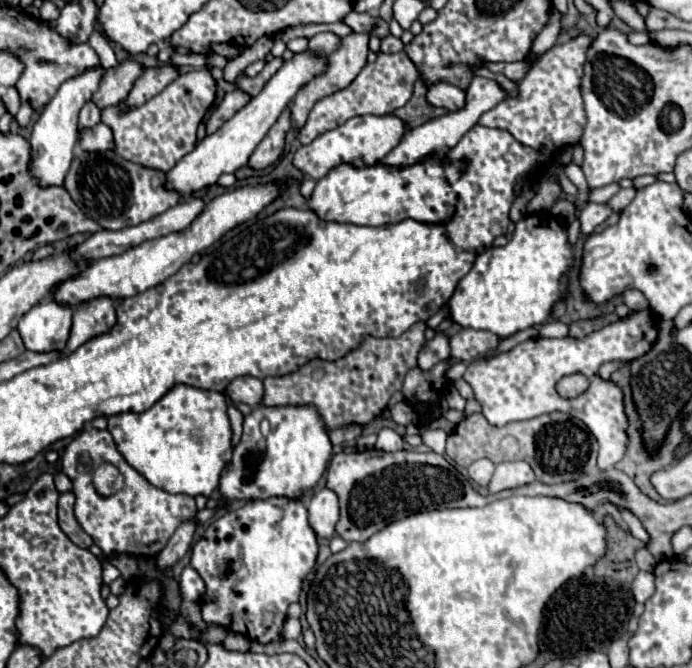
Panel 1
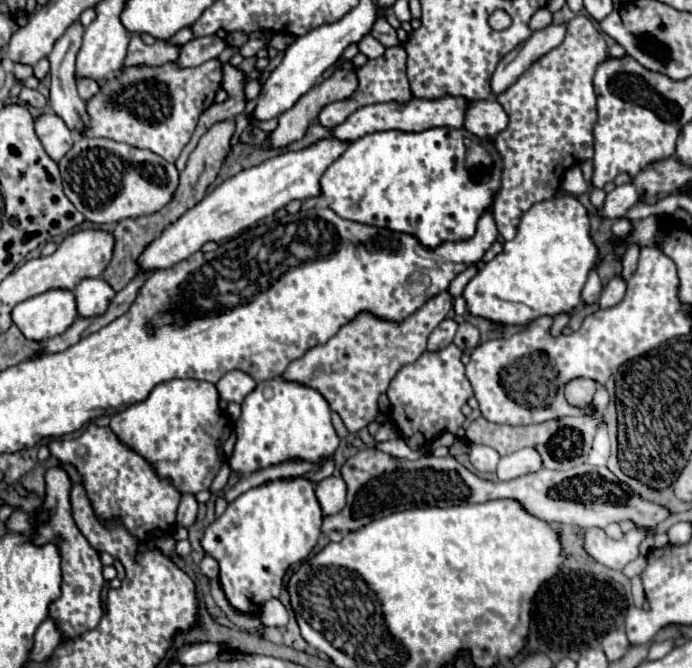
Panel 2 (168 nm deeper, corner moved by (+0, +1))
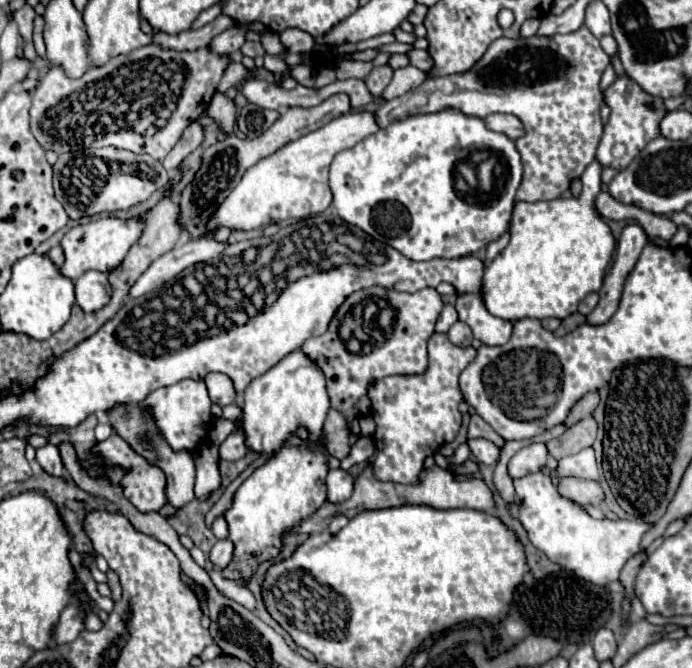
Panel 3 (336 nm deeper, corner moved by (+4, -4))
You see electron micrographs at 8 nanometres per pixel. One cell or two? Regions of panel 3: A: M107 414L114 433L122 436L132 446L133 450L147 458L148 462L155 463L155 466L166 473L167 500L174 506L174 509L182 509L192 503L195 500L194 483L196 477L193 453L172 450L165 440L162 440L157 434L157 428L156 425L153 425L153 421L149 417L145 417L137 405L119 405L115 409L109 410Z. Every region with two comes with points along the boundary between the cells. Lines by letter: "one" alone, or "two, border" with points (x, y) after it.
A: one

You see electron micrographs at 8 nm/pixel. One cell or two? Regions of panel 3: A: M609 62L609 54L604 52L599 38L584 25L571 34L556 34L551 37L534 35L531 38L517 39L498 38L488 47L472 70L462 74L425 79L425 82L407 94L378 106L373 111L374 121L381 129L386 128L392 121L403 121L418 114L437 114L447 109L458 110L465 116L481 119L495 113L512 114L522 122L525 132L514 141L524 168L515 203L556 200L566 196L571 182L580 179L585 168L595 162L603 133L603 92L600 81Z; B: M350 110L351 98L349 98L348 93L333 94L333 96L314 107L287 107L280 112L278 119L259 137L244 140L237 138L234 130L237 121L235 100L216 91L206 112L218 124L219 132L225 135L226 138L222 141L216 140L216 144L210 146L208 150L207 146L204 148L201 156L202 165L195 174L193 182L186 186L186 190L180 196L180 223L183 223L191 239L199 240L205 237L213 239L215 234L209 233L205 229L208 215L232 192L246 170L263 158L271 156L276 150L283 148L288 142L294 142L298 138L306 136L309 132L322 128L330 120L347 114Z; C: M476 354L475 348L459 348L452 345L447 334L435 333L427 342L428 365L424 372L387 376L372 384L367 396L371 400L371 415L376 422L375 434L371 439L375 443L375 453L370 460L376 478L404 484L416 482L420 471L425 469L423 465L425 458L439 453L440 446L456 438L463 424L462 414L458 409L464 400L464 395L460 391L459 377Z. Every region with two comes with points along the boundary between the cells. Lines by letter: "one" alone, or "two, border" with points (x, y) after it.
A: one
B: one
C: one

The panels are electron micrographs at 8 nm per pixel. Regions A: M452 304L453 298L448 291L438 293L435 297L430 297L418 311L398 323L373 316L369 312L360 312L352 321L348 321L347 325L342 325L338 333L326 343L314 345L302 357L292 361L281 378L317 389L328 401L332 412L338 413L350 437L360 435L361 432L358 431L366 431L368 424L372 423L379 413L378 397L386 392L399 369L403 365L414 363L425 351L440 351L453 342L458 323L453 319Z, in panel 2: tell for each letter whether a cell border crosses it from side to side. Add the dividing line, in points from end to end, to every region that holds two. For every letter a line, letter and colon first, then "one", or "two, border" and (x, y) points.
A: two, border (451, 315), (449, 314), (444, 318), (429, 333), (426, 341), (427, 350)

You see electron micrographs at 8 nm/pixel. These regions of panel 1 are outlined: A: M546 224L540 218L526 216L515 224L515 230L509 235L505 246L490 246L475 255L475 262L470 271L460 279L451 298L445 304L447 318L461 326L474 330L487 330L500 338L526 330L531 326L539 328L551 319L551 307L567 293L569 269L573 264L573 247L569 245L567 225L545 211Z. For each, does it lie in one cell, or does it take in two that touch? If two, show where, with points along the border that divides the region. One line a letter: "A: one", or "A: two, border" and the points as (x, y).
A: one

